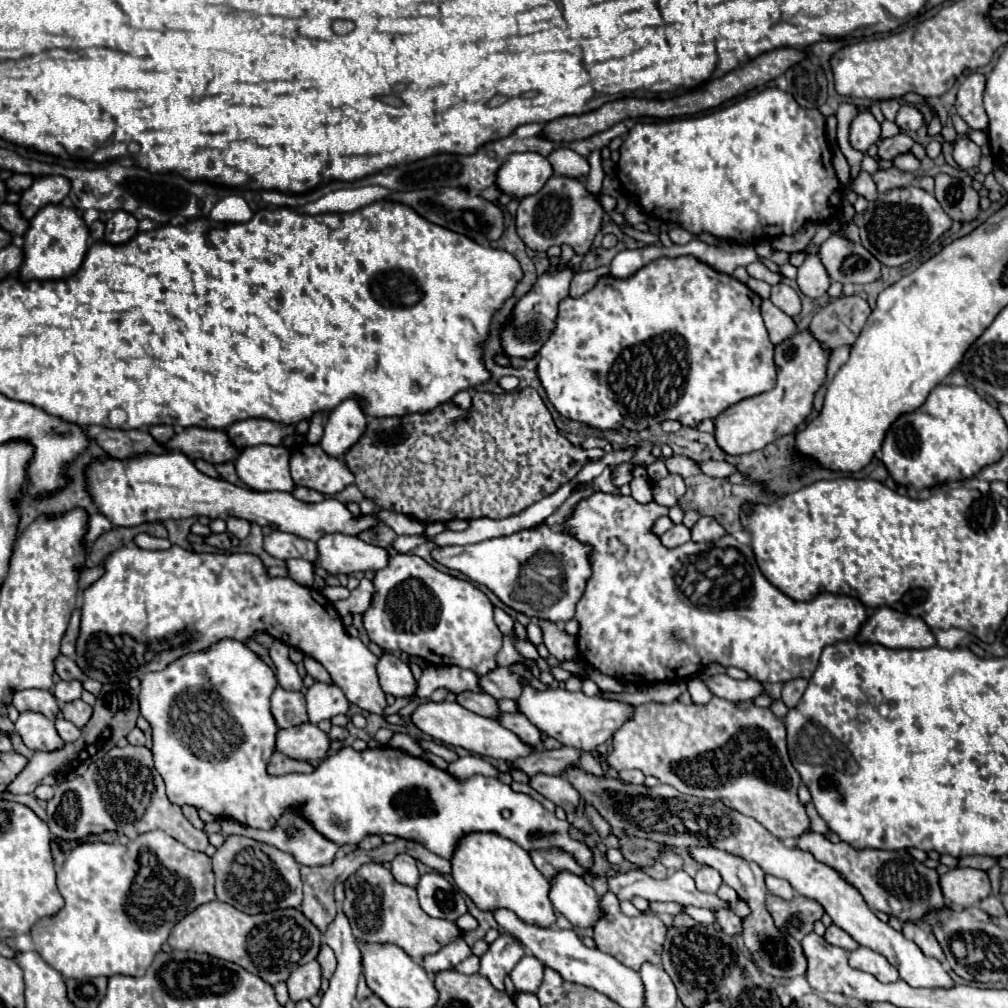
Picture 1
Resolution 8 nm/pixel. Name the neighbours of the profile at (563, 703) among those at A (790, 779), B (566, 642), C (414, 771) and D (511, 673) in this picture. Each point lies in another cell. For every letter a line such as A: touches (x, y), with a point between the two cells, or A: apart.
A: touches (622, 725)
B: apart
C: apart
D: touches (520, 692)

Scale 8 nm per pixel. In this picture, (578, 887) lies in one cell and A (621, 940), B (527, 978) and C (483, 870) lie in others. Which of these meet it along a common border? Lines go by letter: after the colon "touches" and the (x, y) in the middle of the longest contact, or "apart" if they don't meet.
A: touches (603, 911)
B: apart
C: touches (550, 899)

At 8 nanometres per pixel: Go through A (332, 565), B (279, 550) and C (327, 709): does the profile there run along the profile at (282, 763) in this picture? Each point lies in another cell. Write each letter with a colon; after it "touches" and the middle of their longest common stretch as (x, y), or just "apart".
A: apart
B: apart
C: apart

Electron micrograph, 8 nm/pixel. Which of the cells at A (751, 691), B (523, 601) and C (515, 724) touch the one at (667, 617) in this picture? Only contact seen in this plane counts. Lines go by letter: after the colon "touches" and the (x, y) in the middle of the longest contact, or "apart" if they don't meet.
A: touches (756, 680)
B: touches (589, 563)
C: apart

